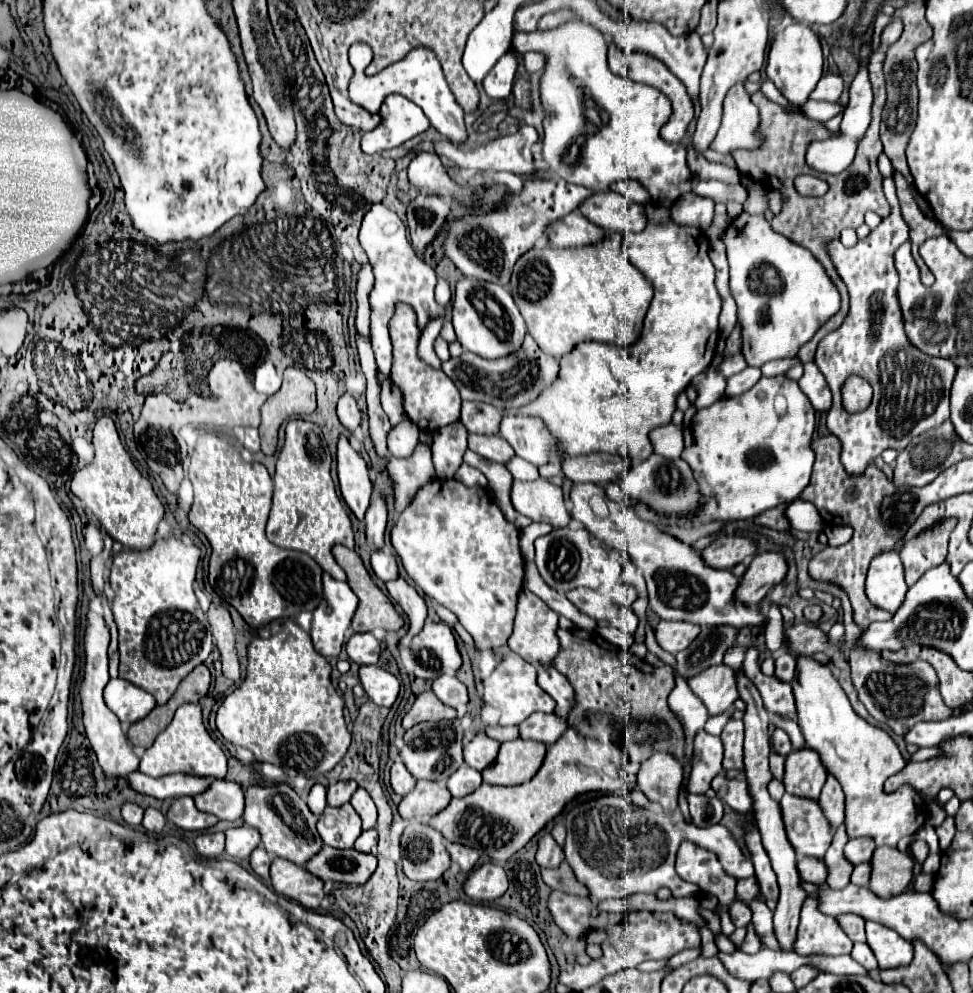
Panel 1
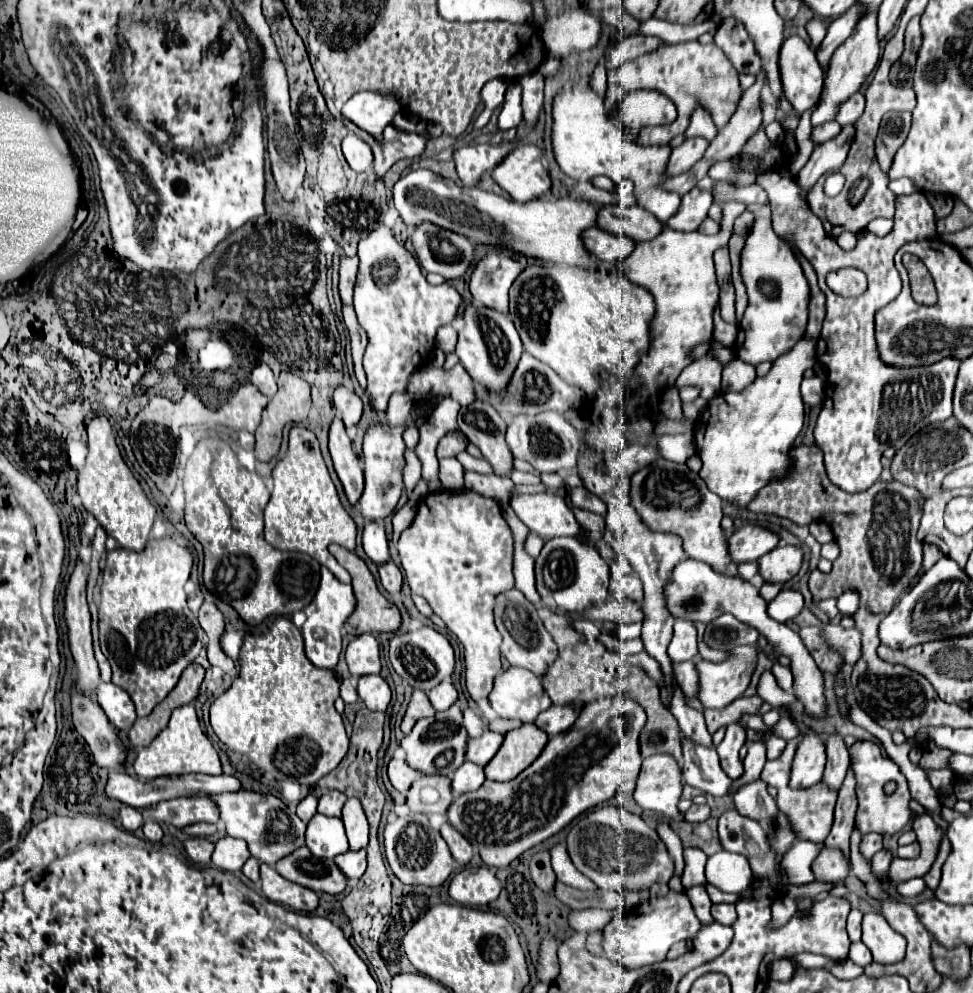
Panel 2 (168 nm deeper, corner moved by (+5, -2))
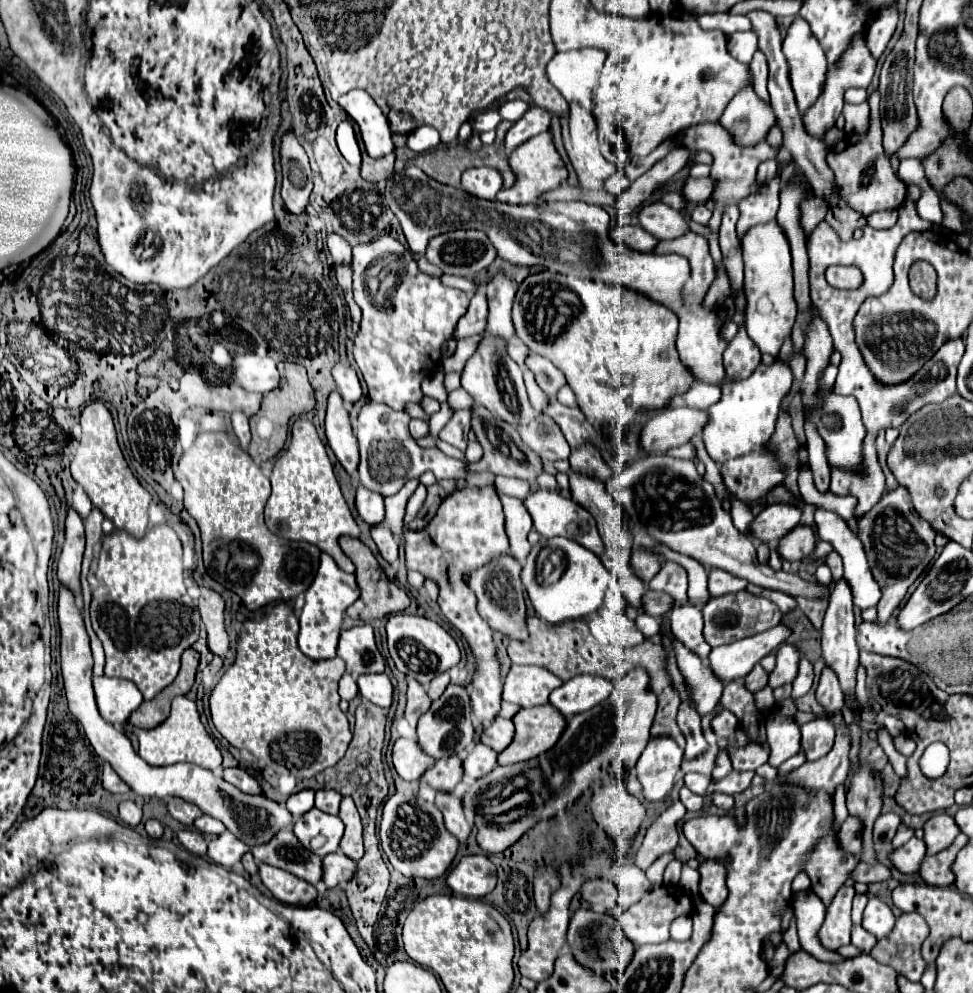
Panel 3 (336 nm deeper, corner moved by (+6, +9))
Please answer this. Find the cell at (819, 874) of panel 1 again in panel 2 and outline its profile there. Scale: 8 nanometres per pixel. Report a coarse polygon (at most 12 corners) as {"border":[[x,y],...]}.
{"border":[[823,848],[815,880],[843,882],[851,864],[839,848]]}

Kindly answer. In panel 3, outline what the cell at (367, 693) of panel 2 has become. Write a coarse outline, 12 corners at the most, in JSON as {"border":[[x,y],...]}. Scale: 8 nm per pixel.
{"border":[[386,673],[360,675],[358,689],[374,705],[390,707]]}

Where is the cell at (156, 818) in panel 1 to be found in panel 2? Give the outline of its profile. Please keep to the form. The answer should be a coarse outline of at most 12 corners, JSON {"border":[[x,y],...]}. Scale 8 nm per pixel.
{"border":[[145,822],[143,832],[151,842],[163,838],[163,830],[157,822]]}

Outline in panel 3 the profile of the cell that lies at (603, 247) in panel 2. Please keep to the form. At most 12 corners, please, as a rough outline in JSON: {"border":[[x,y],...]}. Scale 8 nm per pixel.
{"border":[[620,225],[610,235],[634,251],[652,251],[656,237],[638,225]]}

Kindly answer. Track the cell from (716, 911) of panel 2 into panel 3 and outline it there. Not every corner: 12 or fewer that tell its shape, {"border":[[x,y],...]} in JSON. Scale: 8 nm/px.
{"border":[[714,861],[700,867],[700,895],[712,907],[726,897],[726,869]]}

